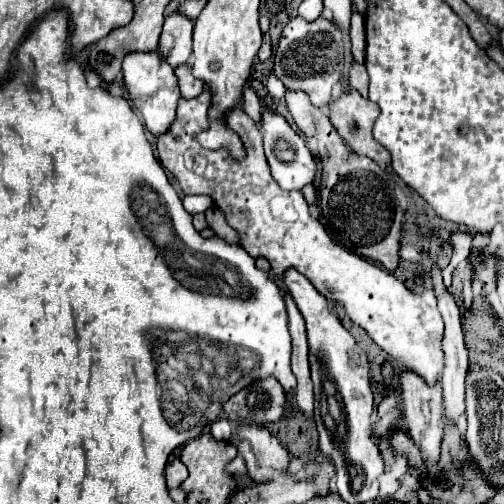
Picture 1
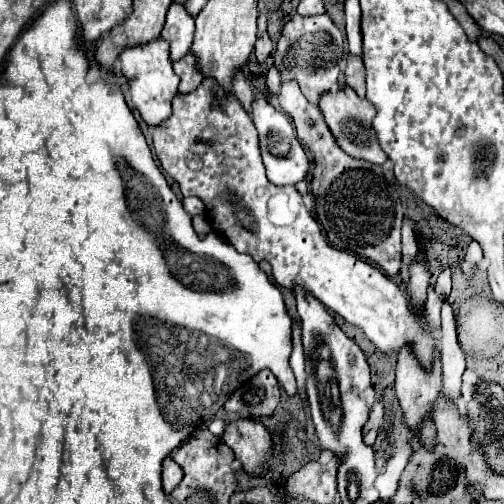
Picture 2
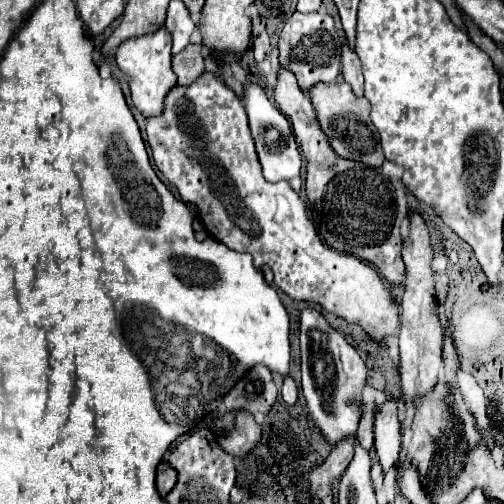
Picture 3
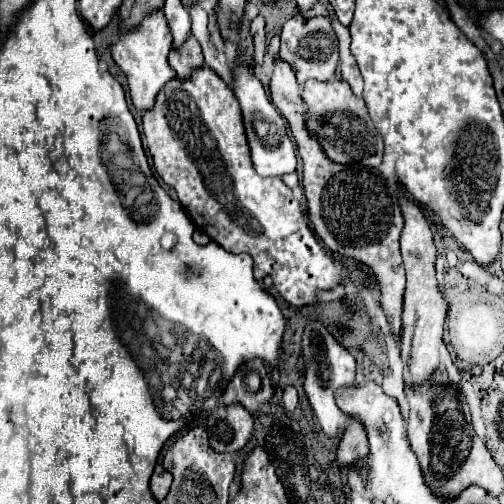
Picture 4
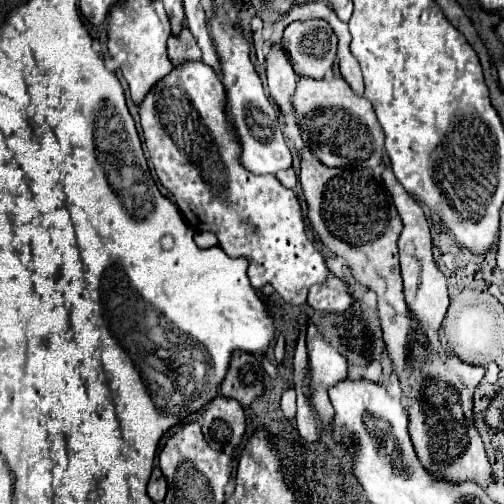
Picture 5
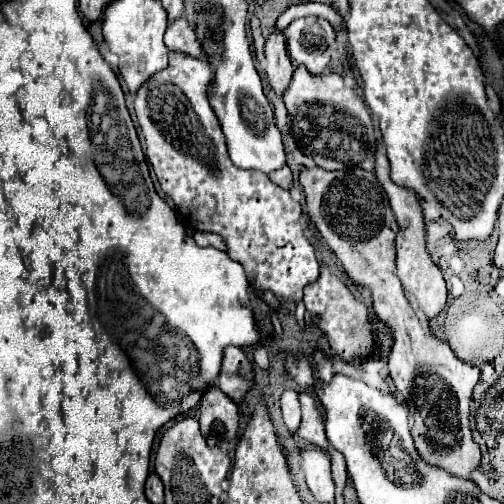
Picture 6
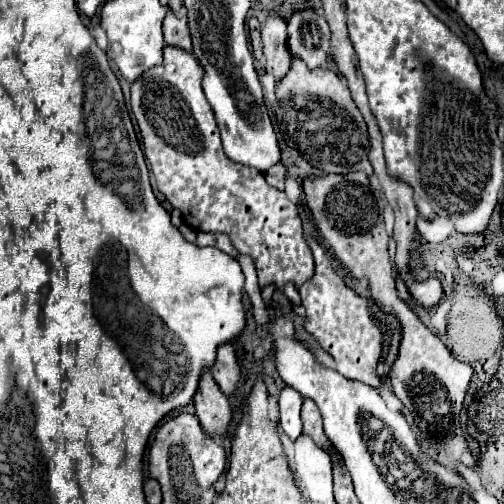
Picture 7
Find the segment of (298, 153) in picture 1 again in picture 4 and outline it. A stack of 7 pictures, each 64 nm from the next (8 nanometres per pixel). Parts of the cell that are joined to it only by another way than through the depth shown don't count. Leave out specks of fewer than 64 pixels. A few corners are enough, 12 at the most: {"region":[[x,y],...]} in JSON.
{"region":[[236,66],[250,160],[260,176],[296,170],[286,120],[250,66]]}

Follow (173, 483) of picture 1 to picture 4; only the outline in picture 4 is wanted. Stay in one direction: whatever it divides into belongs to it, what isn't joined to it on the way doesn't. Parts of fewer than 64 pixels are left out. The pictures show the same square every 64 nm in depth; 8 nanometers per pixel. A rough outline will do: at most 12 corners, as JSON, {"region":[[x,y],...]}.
{"region":[[158,464],[150,478],[152,496],[166,498],[172,476]]}

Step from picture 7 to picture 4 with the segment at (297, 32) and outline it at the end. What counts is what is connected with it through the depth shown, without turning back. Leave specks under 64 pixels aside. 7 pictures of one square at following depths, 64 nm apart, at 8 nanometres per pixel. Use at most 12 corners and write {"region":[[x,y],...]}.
{"region":[[292,16],[280,58],[302,84],[332,80],[338,40],[324,16]]}

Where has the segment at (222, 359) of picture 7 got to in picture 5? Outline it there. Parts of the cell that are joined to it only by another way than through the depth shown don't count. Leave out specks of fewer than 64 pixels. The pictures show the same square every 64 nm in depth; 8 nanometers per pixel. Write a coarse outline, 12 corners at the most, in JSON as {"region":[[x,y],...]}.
{"region":[[232,352],[220,394],[248,406],[262,394],[260,360]]}

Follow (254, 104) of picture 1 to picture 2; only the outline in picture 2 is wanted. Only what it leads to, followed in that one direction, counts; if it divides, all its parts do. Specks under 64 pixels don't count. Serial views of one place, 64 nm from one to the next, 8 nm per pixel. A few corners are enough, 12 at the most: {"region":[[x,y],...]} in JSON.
{"region":[[232,78],[232,92],[250,112],[254,92],[242,78]]}

